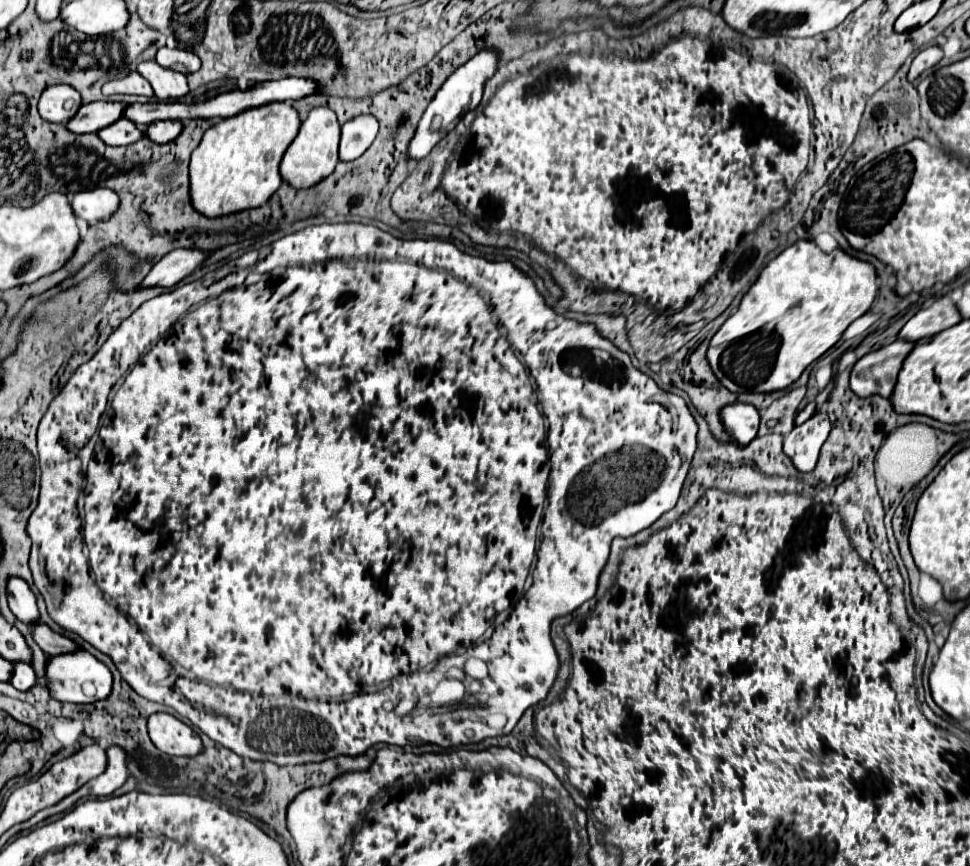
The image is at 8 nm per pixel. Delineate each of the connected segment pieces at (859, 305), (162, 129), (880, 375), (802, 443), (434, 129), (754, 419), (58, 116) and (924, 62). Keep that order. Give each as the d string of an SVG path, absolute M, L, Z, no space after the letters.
M799 240L777 254L761 270L755 284L743 296L737 312L717 330L707 348L707 360L717 380L731 392L775 392L791 386L801 372L825 354L847 330L847 326L863 316L877 296L877 274L869 262L861 262L841 248L823 254L813 242Z
M159 120L147 126L145 136L155 142L155 144L165 144L171 142L173 138L177 138L181 134L181 122L179 120Z
M895 340L891 342L889 346L883 346L879 350L873 350L869 354L865 354L851 370L851 376L849 376L849 390L853 394L857 394L859 398L869 398L869 396L883 396L887 398L893 388L895 388L895 382L897 382L897 374L899 374L899 368L903 364L903 360L907 358L907 354L911 352L915 344L913 342L903 342L903 340Z
M825 412L813 414L805 424L795 426L791 434L785 436L783 440L783 454L791 458L795 470L799 472L811 472L817 464L819 450L823 442L827 440L831 430L829 418Z
M483 48L481 52L477 52L469 62L465 62L461 68L457 68L449 78L447 82L441 86L441 90L437 92L437 96L431 100L431 104L427 106L423 118L419 120L417 124L417 130L415 130L415 136L411 138L409 142L409 148L407 148L407 158L411 162L419 162L423 160L431 150L433 146L447 134L451 132L457 122L469 112L469 110L475 110L481 102L481 96L483 96L483 86L485 82L497 72L499 68L499 50L495 48Z
M727 404L719 410L719 420L727 434L731 434L733 442L745 446L749 444L759 428L759 412L751 404Z
M57 84L51 88L45 88L41 98L39 98L39 114L47 122L59 122L65 124L71 120L81 106L79 92L71 86Z
M927 46L927 48L923 48L923 50L913 58L911 70L909 70L907 78L913 82L921 72L925 72L925 70L931 68L931 66L935 66L941 58L943 58L943 50L941 50L939 46Z

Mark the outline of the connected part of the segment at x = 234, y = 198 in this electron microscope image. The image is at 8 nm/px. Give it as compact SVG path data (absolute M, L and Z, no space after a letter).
M289 102L249 108L211 126L201 144L193 150L189 164L189 196L195 210L201 210L207 218L221 218L267 204L283 182L279 176L279 162L297 136L299 126L299 114Z

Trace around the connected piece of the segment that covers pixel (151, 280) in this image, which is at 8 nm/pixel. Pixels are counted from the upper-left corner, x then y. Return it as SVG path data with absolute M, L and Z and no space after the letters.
M171 250L167 252L159 262L153 264L149 274L143 278L139 288L173 288L177 282L181 282L185 276L189 276L199 264L209 256L209 252L203 250Z

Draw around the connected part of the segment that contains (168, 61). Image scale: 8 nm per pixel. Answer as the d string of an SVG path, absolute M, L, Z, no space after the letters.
M161 48L157 52L157 64L167 68L167 70L175 70L181 74L193 74L201 68L201 60L197 54L189 52L189 50L177 50L177 48Z

